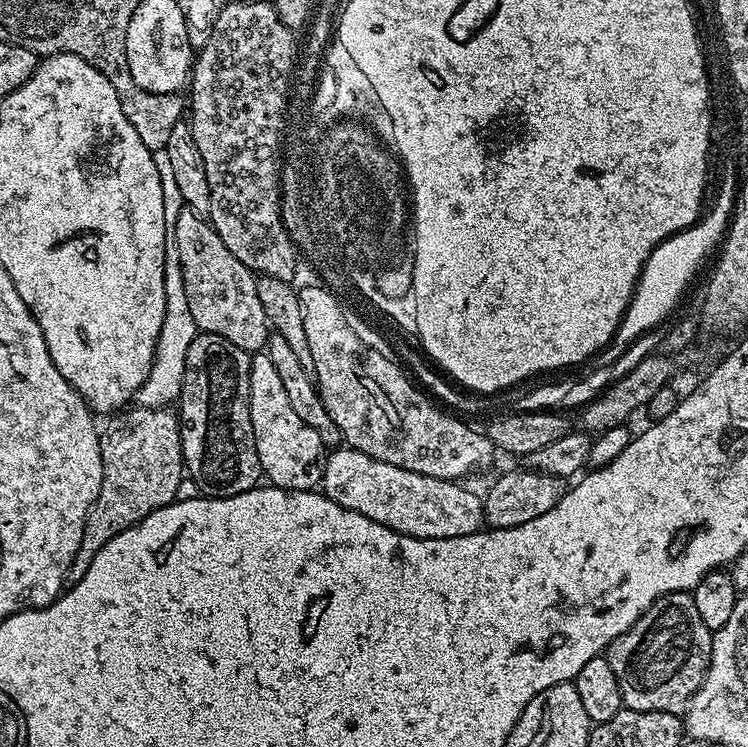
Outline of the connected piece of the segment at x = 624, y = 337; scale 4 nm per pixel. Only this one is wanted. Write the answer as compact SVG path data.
M716 208L712 216L700 225L700 228L692 232L684 233L684 236L677 237L671 243L665 244L659 251L652 249L650 258L644 261L644 268L640 272L640 281L636 283L636 292L632 295L630 306L622 318L622 329L620 339L616 339L616 348L606 348L605 357L602 362L611 361L613 357L619 356L620 352L627 350L641 335L655 329L668 316L668 311L677 307L675 303L676 293L688 279L689 272L695 268L696 261L703 256L705 249L717 238L717 233L727 221L731 221L732 215L728 208Z

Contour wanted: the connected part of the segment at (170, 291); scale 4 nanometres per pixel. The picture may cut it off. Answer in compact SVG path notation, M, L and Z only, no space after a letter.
M170 234L166 238L164 281L166 282L166 318L162 322L162 330L156 343L156 357L152 359L146 382L142 382L134 397L135 403L141 408L166 408L179 401L186 374L186 350L190 350L190 342L194 342L198 331L186 299L182 262L178 262L178 246Z

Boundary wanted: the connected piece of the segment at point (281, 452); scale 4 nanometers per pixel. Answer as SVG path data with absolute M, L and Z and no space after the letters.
M267 351L255 353L250 362L250 426L254 426L260 471L271 487L310 492L323 481L326 446L290 406L285 386Z

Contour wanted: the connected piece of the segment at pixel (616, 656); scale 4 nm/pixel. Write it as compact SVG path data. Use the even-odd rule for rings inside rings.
M691 592L659 596L614 642L606 655L622 690L624 708L635 712L665 712L683 717L694 694L702 686L712 657L713 629L702 622Z

